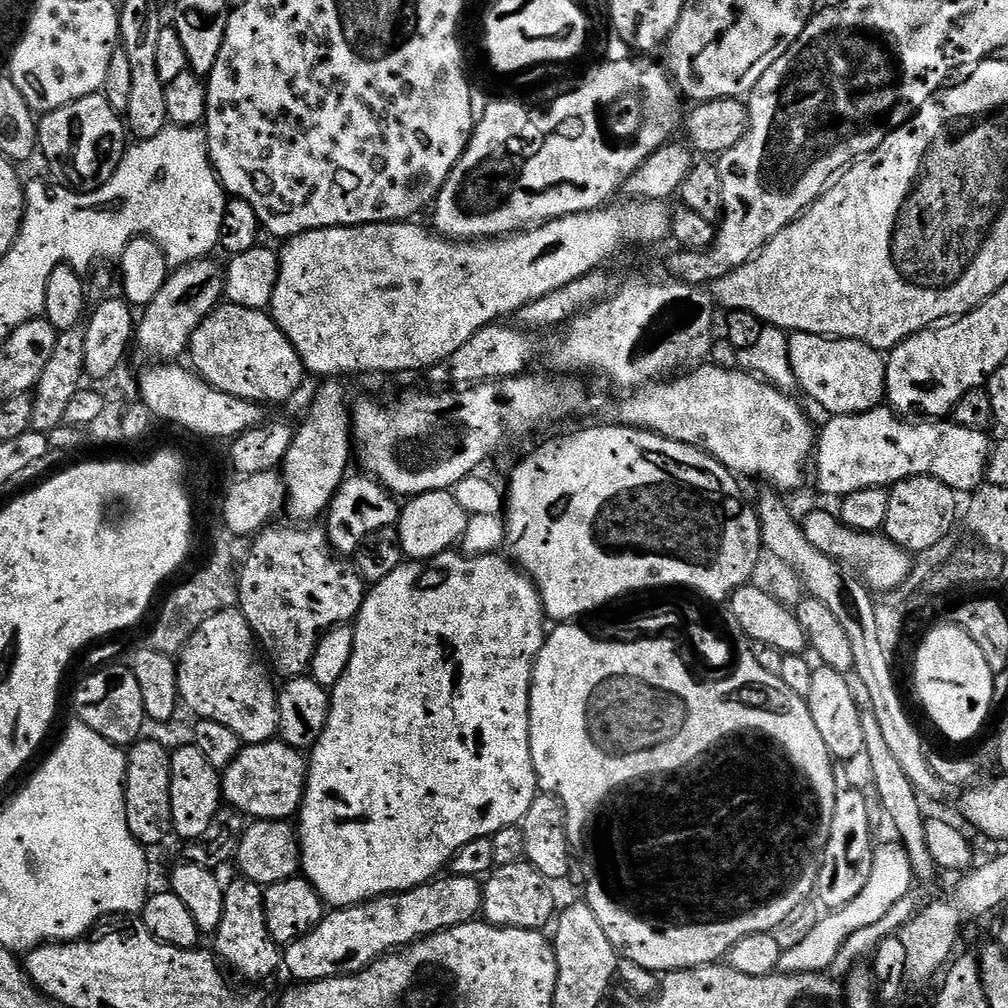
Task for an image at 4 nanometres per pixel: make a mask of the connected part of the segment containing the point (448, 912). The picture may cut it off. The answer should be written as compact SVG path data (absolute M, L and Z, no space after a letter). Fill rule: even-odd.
M444 874L405 892L392 892L350 908L329 911L313 932L307 932L283 949L282 964L285 969L288 967L296 982L356 976L381 956L406 948L435 932L475 921L483 907L484 889L477 877Z

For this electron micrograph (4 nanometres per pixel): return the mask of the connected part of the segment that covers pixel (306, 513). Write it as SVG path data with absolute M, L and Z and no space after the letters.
M328 378L316 392L316 400L325 404L324 409L316 408L312 417L295 431L292 445L282 465L283 487L286 489L286 509L296 522L316 522L325 515L328 505L346 479L348 468L348 444L350 448L350 416L346 409L348 392L341 381Z

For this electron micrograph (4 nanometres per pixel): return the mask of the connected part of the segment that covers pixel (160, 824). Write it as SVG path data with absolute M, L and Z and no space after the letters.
M141 738L136 741L127 749L126 755L128 757L128 774L124 777L124 801L126 802L126 822L130 826L130 834L134 837L139 844L145 846L151 846L151 844L160 844L167 836L173 835L172 831L172 811L170 810L170 778L172 777L172 757L169 749L164 749L162 745L156 740L147 740L147 738Z

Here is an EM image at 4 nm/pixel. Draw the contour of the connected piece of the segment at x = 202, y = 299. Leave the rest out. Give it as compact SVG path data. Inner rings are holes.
M205 258L203 260L195 260L189 264L179 265L169 275L167 282L162 286L162 290L158 290L158 294L152 299L151 304L143 309L144 317L139 317L138 323L134 328L134 340L140 348L148 356L153 356L151 359L156 362L176 362L181 358L180 355L185 355L188 352L188 343L192 341L194 330L199 324L210 315L213 310L220 307L225 299L224 295L224 274L225 269L220 268L215 264L215 259Z

